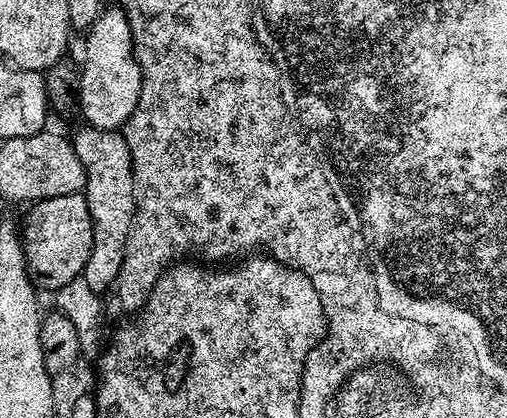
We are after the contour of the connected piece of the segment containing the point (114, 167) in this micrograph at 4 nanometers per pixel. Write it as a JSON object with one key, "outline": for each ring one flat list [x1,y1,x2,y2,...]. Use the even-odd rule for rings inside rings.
{"outline":[[83,128,83,133,73,134,72,140,77,155,86,167,86,201,94,219,94,246,92,255,81,277,96,294,105,294,105,289,115,288,120,267,124,263,130,234,134,232,134,214,138,212,138,194,134,184,134,164,130,148,121,132,108,129]]}

